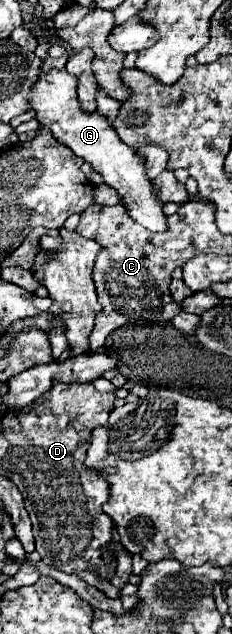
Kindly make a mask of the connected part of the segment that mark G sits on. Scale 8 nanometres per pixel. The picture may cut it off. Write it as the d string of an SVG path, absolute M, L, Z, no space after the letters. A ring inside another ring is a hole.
M50 70L40 74L38 82L30 92L30 104L36 110L36 120L42 126L48 126L54 138L66 144L76 156L84 158L92 168L102 176L104 184L114 188L130 214L130 218L142 224L150 232L166 230L166 214L162 210L162 202L156 196L156 186L146 176L144 158L136 154L134 148L128 148L108 120L98 112L84 112L76 94L76 76L70 76L66 70Z

